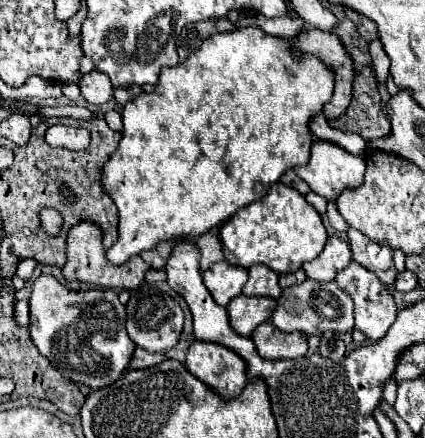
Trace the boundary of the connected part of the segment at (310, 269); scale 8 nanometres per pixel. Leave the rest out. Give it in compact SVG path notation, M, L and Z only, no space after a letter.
M329 237L323 253L309 263L303 263L303 271L313 281L333 281L339 271L351 263L351 247L343 237Z

